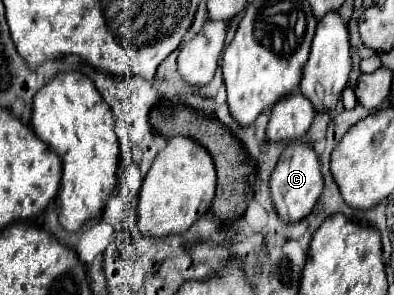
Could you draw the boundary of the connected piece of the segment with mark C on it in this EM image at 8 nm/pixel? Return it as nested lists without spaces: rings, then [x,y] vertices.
[[[290,142],[284,148],[284,152],[280,154],[280,160],[270,178],[272,202],[274,202],[274,208],[280,216],[280,220],[286,224],[294,224],[294,222],[302,220],[304,216],[308,216],[312,212],[314,204],[318,202],[322,188],[324,188],[324,178],[322,178],[320,162],[318,162],[314,148],[306,142]]]

